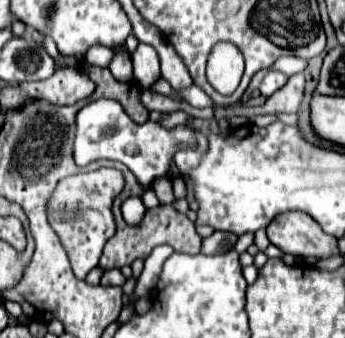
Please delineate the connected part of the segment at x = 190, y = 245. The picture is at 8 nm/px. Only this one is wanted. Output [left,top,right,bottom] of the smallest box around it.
[99,160,201,268]

